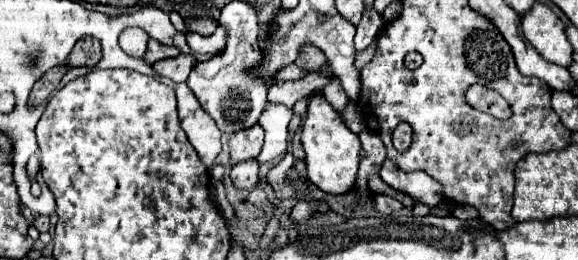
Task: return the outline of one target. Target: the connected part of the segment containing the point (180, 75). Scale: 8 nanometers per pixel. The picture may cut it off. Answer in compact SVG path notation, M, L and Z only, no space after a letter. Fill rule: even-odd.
M182 53L176 59L164 59L164 61L154 63L154 69L158 75L168 77L174 83L182 83L188 79L194 63L196 63L196 59L190 53Z

